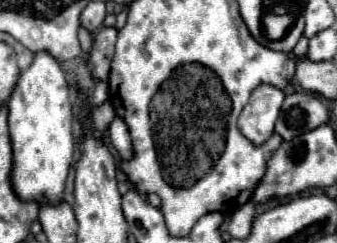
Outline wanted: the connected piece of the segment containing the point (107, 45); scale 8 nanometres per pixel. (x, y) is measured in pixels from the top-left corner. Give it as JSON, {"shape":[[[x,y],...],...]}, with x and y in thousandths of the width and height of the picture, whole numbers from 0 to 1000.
{"shape":[[[306,107],[279,152],[276,193],[252,267],[276,300],[276,317],[294,333],[318,333],[323,317],[347,144],[350,128],[341,111]]]}

